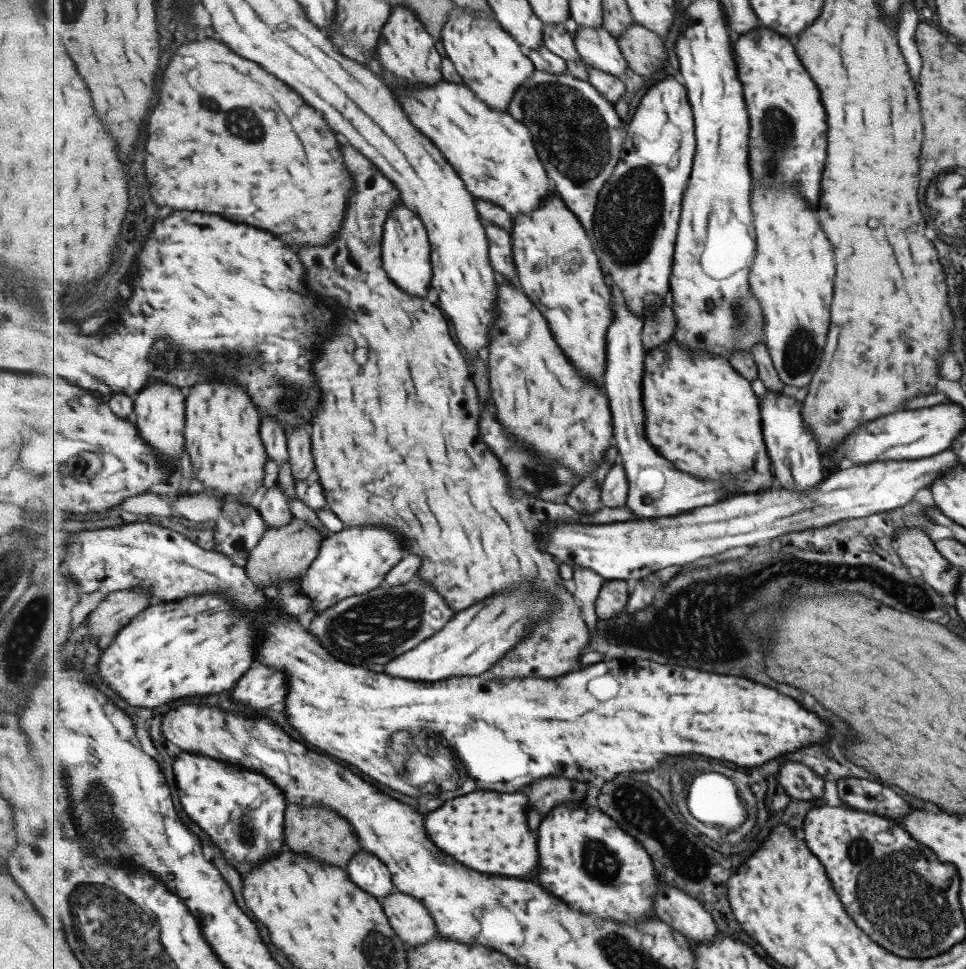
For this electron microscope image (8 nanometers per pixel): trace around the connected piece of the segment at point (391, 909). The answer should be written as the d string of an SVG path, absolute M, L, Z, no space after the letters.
M396 891L381 899L381 903L401 940L417 946L435 938L437 924L421 900Z

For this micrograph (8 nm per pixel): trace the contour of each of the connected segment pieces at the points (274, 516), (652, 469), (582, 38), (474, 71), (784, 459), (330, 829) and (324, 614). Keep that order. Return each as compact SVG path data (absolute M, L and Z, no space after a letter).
M278 482L274 487L264 491L257 501L257 509L261 511L263 519L267 521L268 528L283 527L293 519L291 506L289 506L289 495L283 491L283 485Z
M609 281L614 297L615 319L611 324L607 347L607 372L604 387L608 391L614 419L616 446L627 471L629 494L627 506L637 515L637 520L677 516L703 506L729 500L733 493L723 489L719 482L699 480L671 464L658 449L649 444L645 432L643 412L643 379L646 374L646 348L643 344L643 330L646 318L631 311L626 296L617 284Z
M581 25L574 38L581 58L589 66L599 68L599 70L617 77L625 76L629 62L619 48L618 38L604 26L584 27Z
M455 5L454 14L443 27L442 44L446 56L451 58L465 83L477 93L479 99L494 109L510 112L511 99L523 83L535 74L536 66L521 43L493 17L465 11Z
M766 391L762 399L763 428L771 465L781 488L791 491L811 491L822 482L823 460L818 444L807 421L803 420L803 401L793 399L787 391Z
M290 804L286 811L286 846L303 855L321 856L323 863L343 869L362 850L358 833L344 816L325 806L304 808L299 804Z
M417 574L407 584L391 586L384 583L366 595L345 599L317 613L308 628L335 657L347 664L359 667L367 667L368 664L385 666L397 656L433 638L457 613L449 607L447 599L433 583L427 583Z

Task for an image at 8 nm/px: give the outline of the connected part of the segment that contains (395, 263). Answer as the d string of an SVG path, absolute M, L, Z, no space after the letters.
M401 200L401 204L396 204L396 208L391 209L382 244L383 264L386 271L390 273L391 280L411 295L431 297L434 280L432 248L429 232L418 216L418 212L413 212Z

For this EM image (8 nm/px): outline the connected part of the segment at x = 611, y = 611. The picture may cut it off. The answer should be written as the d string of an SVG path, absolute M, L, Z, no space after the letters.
M609 579L601 589L596 602L597 616L601 619L611 619L628 605L633 582Z

